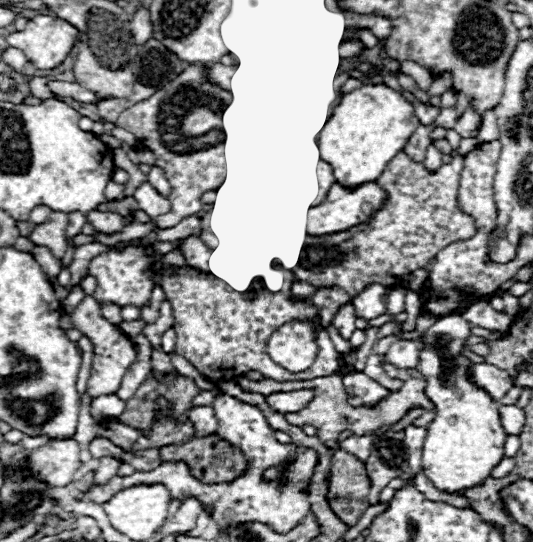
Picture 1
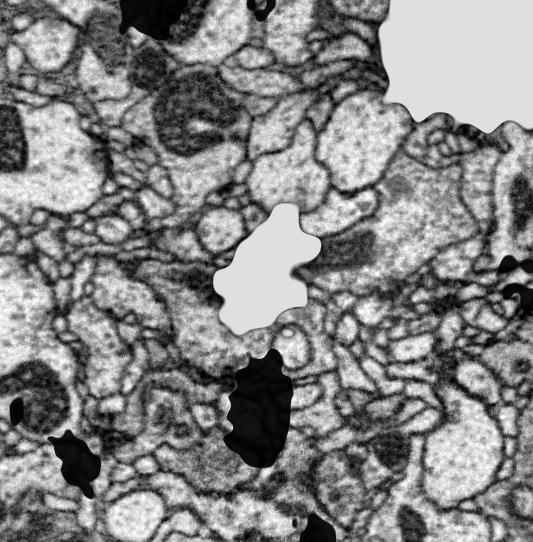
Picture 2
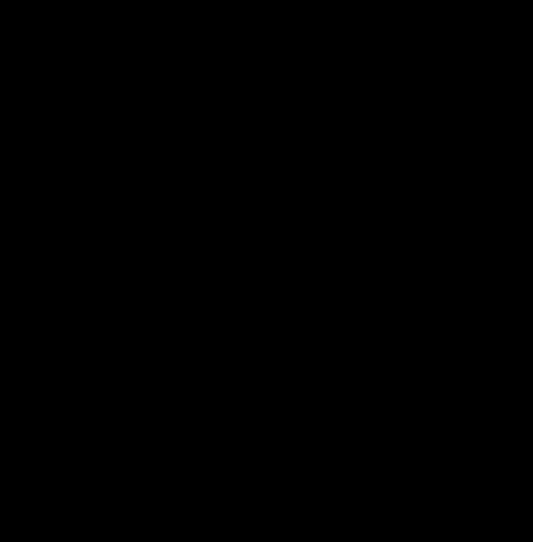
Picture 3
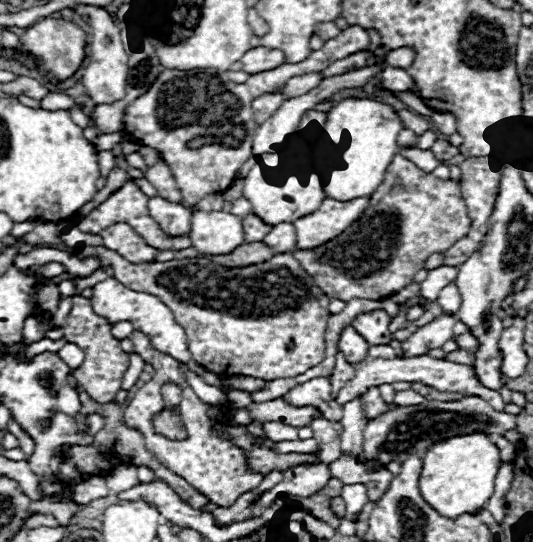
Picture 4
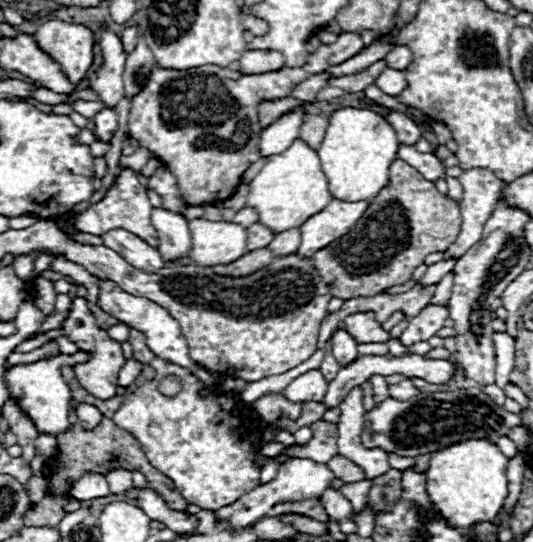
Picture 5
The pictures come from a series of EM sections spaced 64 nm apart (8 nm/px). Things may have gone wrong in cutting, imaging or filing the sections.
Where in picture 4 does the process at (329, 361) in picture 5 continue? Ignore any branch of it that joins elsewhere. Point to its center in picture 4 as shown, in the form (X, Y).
(343, 373)

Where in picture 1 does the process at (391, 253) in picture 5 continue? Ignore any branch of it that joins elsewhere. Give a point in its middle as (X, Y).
(422, 217)

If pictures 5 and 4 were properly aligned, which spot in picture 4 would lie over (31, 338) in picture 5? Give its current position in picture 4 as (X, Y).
(32, 346)

